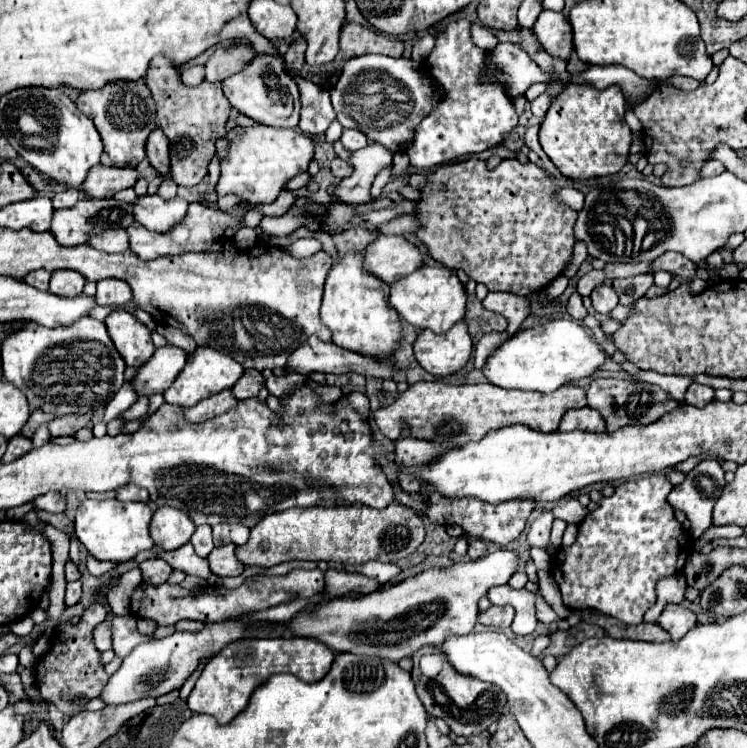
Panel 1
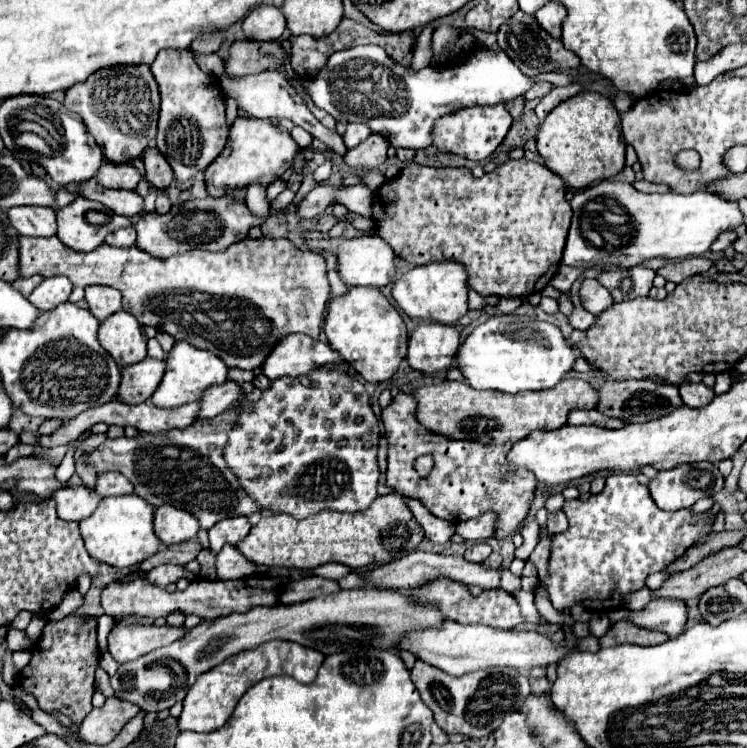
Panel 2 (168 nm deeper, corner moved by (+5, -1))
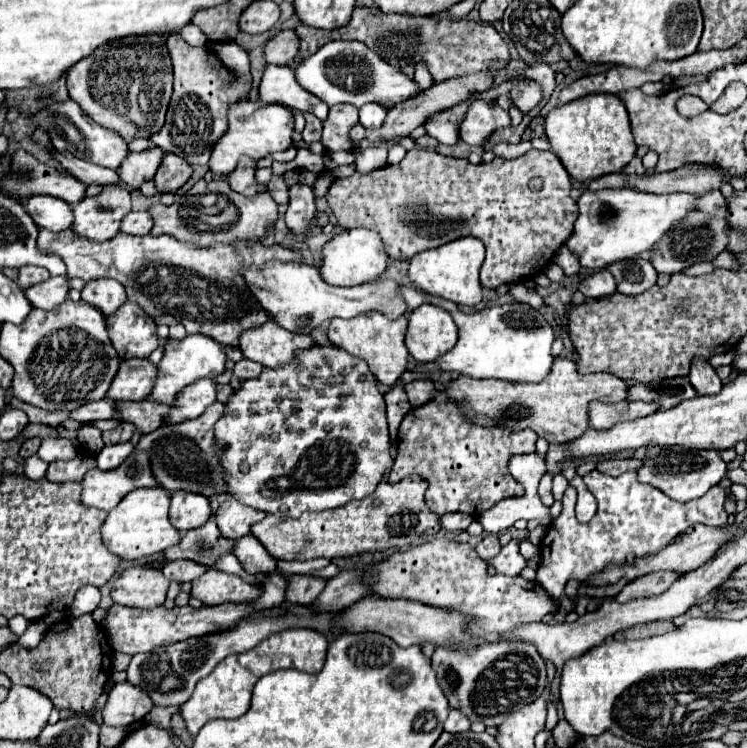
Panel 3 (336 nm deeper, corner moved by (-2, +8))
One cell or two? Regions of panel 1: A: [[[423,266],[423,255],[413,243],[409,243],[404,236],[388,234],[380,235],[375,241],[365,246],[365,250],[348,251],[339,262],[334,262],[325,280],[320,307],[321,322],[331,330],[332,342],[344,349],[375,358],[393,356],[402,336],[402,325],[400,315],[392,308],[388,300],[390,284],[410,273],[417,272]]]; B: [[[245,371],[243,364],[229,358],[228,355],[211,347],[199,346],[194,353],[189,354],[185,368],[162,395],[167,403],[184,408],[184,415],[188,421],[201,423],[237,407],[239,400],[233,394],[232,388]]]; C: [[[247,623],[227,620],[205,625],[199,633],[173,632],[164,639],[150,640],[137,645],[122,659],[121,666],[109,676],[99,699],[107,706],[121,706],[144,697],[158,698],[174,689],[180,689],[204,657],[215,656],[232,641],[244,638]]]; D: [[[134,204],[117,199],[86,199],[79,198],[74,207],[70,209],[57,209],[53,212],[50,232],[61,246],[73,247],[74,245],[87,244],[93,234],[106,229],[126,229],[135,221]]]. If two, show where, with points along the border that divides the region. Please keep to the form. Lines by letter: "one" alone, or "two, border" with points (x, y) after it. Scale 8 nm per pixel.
A: two, border (364, 250), (363, 265), (389, 284)
B: two, border (231, 388), (225, 387), (217, 393), (202, 398), (191, 406), (184, 408)
C: one
D: one

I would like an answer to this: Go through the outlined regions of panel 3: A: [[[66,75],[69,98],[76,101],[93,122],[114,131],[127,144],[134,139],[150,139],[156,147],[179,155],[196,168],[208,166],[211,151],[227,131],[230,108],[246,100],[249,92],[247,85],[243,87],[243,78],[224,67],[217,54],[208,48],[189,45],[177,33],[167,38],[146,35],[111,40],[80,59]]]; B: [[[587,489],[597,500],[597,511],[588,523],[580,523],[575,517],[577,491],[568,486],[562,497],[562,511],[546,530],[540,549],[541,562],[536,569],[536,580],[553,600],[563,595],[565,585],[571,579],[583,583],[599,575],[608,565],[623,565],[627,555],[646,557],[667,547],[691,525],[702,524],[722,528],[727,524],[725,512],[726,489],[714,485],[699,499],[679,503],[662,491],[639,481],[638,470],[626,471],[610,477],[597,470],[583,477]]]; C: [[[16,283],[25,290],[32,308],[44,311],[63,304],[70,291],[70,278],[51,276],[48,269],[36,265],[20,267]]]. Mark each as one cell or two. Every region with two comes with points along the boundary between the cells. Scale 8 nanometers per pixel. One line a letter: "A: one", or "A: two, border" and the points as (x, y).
A: two, border (166, 38), (165, 46), (171, 62), (173, 77), (171, 95), (161, 128), (149, 138)
B: one
C: two, border (52, 276), (38, 282), (24, 289)

